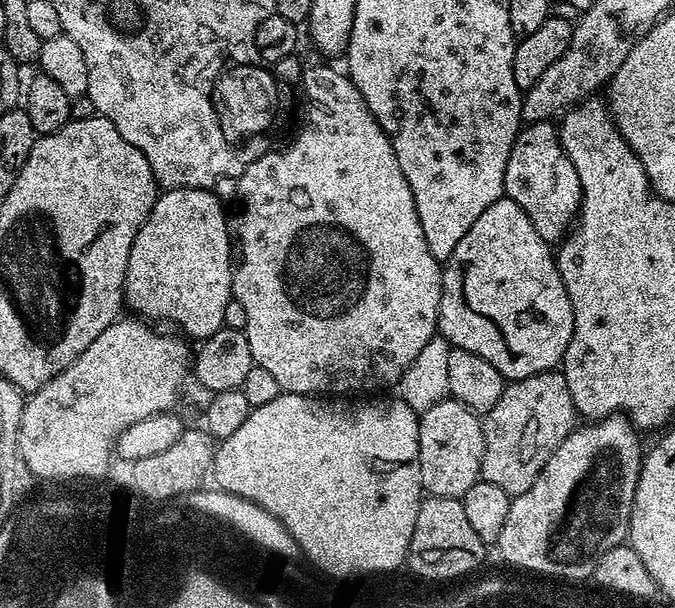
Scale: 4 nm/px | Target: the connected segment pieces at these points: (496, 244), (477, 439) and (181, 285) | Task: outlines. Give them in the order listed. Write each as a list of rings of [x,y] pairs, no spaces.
[[[502,198],[498,202],[494,202],[494,206],[486,206],[485,212],[475,220],[474,226],[470,226],[470,230],[466,230],[462,242],[458,242],[458,246],[454,246],[454,254],[450,254],[450,258],[442,268],[444,281],[440,299],[439,335],[443,336],[451,347],[470,350],[470,354],[478,354],[478,358],[486,358],[486,362],[490,362],[490,366],[494,366],[494,370],[502,373],[505,381],[508,382],[553,371],[563,361],[566,346],[570,346],[570,338],[574,334],[574,310],[570,306],[566,286],[562,286],[562,278],[556,265],[553,249],[548,248],[551,248],[549,241],[542,239],[538,230],[534,230],[530,218],[526,218],[526,210],[522,210],[522,206],[518,206],[518,202]]]
[[[445,398],[419,413],[418,446],[420,447],[420,482],[429,496],[455,496],[462,498],[470,486],[481,479],[480,467],[484,453],[484,425],[477,413],[469,412],[467,406]]]
[[[169,188],[157,195],[142,230],[138,230],[134,238],[134,246],[130,246],[130,258],[126,262],[124,302],[129,309],[132,307],[136,311],[133,313],[137,317],[148,322],[173,320],[180,324],[179,331],[185,337],[193,336],[196,342],[207,340],[224,327],[226,302],[234,299],[234,240],[223,207],[225,205],[215,191],[207,188]]]

